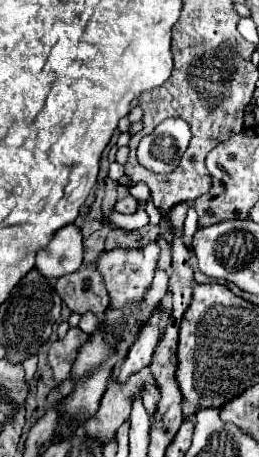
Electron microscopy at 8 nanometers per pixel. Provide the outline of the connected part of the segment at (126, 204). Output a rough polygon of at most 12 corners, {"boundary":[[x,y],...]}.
{"boundary":[[133,195],[117,201],[115,211],[135,213],[141,207]]}

